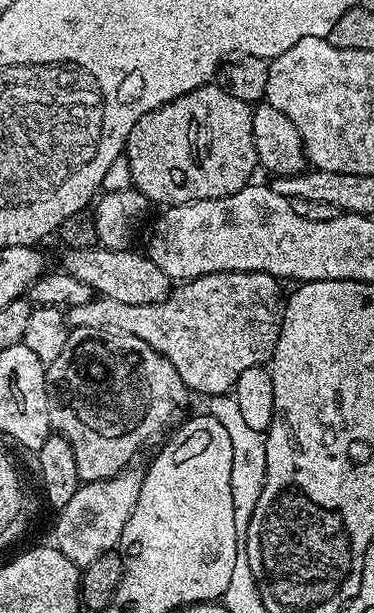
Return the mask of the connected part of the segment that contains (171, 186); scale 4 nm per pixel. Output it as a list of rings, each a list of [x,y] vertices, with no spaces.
[[[209,83],[198,87],[194,91],[184,93],[180,97],[175,97],[173,101],[167,101],[162,107],[142,115],[142,119],[138,119],[138,123],[134,123],[126,142],[126,161],[128,157],[128,169],[132,172],[131,184],[142,195],[146,195],[149,202],[156,204],[157,201],[160,207],[185,205],[191,201],[213,201],[219,197],[229,197],[238,191],[242,191],[253,180],[252,172],[257,172],[258,169],[254,135],[252,134],[252,110],[253,106],[249,102],[234,99],[234,95],[230,95],[225,89],[220,88],[219,84]]]

